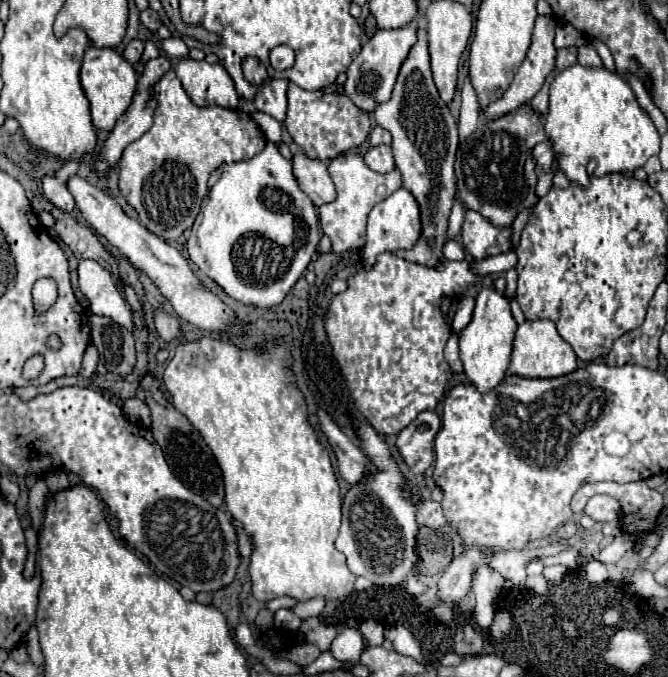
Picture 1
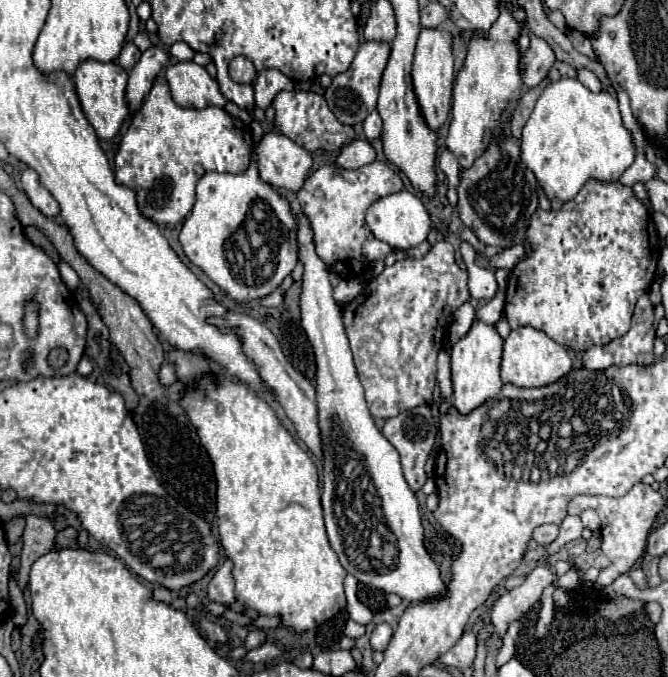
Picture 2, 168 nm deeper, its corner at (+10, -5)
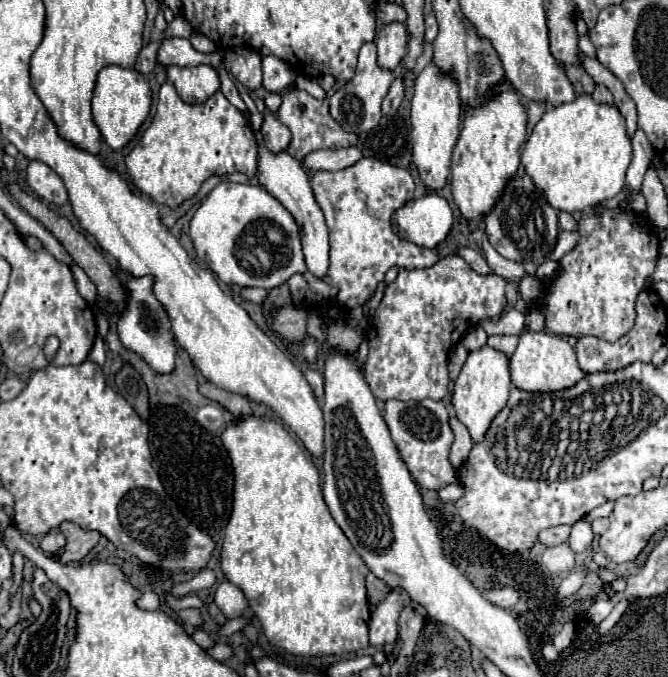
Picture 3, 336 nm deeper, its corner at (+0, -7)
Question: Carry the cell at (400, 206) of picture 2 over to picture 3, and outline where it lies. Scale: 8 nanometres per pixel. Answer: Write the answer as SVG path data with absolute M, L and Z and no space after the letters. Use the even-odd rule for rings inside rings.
M436 193L404 203L392 215L394 233L422 247L438 247L452 227L452 209L448 201Z

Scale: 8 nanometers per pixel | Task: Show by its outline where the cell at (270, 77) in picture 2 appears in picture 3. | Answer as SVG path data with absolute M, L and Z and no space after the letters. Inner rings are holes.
M264 57L262 59L262 71L264 71L264 87L270 93L280 93L296 83L296 73L288 67L288 63L276 59L276 57Z

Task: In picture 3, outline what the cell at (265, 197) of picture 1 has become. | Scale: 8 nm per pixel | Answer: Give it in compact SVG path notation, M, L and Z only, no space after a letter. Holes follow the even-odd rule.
M222 181L210 191L210 195L202 201L198 211L194 213L188 234L194 243L198 257L226 285L262 287L270 291L286 283L294 273L306 273L306 263L304 263L302 245L300 245L300 229L294 217L290 215L290 211L276 197L272 197L262 185L240 185L232 181ZM274 233L278 235L276 241L272 241Z

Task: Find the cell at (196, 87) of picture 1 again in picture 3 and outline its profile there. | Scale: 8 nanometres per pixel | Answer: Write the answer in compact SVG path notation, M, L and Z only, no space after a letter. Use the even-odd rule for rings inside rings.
M196 65L196 67L166 67L168 79L174 83L180 99L184 103L196 105L206 103L218 89L220 77L212 65Z

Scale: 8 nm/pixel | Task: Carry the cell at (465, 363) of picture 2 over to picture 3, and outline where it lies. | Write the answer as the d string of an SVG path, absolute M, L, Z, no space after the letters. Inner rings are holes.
M490 345L480 347L478 351L470 351L468 359L454 383L452 407L456 417L468 427L472 441L484 439L484 431L488 423L496 417L496 413L506 405L508 391L510 391L510 371L508 371L508 357L502 351L492 349Z

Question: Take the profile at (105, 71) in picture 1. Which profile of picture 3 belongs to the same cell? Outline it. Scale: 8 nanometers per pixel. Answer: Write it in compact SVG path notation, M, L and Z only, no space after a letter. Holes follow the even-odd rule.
M108 65L98 73L94 97L92 97L92 117L106 145L112 149L122 149L140 129L152 107L150 85L134 69L124 69L118 65Z

